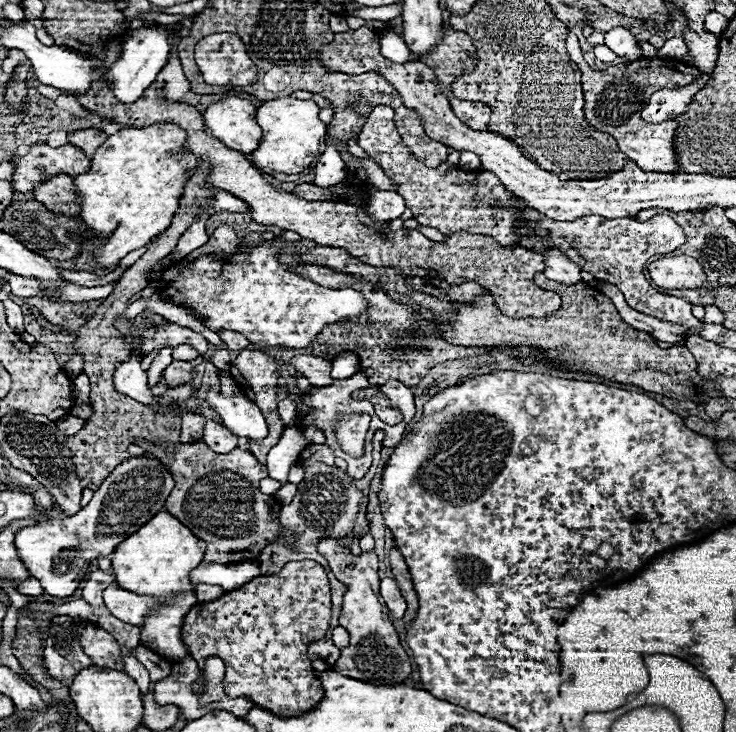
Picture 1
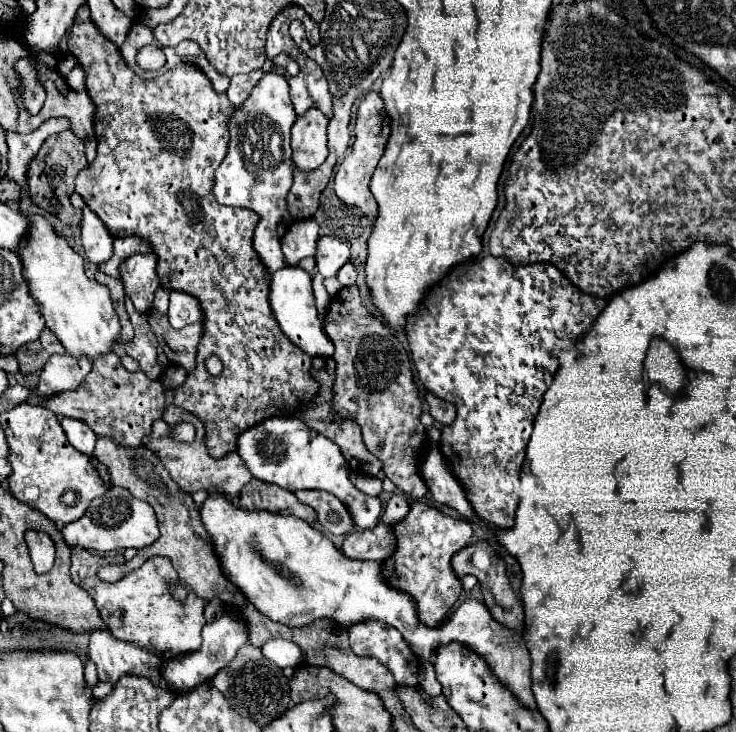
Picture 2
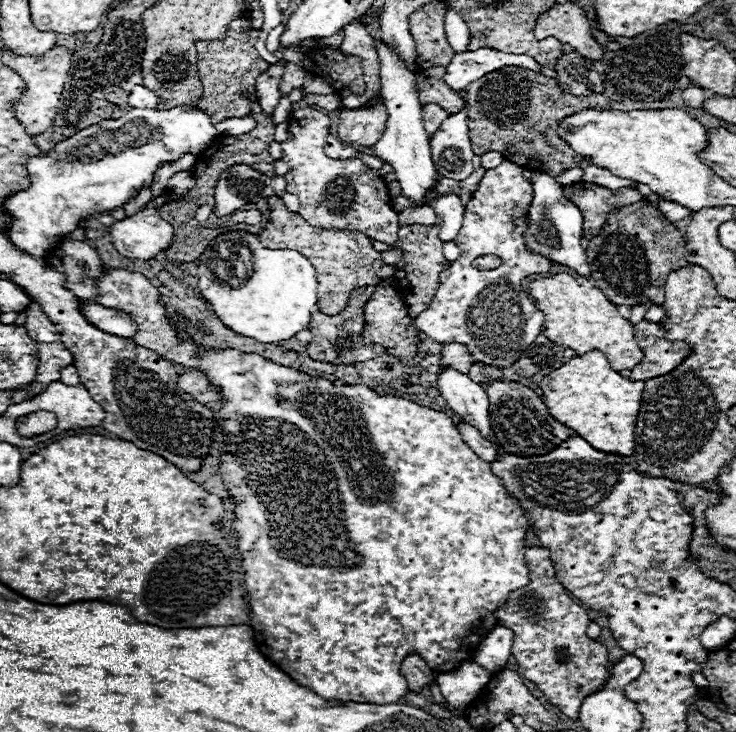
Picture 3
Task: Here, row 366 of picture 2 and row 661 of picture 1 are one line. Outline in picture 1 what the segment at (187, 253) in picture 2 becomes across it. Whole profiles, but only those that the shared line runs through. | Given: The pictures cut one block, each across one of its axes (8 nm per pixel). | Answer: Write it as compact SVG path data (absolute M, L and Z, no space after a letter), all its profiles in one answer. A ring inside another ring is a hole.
M302 560L288 562L278 574L252 578L218 600L196 604L184 618L182 640L200 668L210 656L224 660L224 690L230 698L248 698L280 716L300 716L324 696L308 660L308 646L324 638L328 624L328 576L314 560Z

